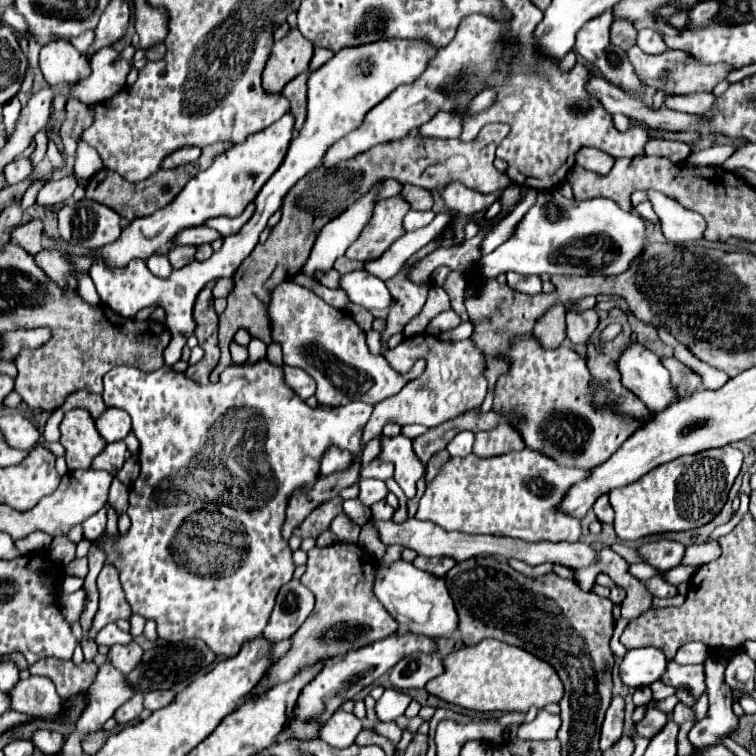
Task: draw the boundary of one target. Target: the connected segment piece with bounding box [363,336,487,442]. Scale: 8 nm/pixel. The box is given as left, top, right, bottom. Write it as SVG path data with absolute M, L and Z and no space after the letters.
M417 336L413 340L403 340L395 350L387 350L385 354L389 364L401 374L409 372L413 362L421 356L427 358L427 368L421 380L423 384L407 384L399 394L375 404L371 418L363 428L363 442L369 442L371 438L379 436L387 422L395 422L399 426L423 424L427 428L433 428L471 408L481 406L487 394L487 378L483 378L485 354L479 352L471 338L459 342L443 342L433 336Z

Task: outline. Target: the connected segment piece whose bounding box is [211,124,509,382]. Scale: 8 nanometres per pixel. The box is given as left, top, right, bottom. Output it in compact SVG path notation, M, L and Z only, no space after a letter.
M487 124L471 142L405 136L395 142L373 146L371 150L355 158L349 158L347 162L339 162L339 166L333 166L333 168L325 168L323 164L319 164L315 170L303 176L283 198L279 224L271 230L269 238L263 244L255 246L255 250L243 260L243 264L233 276L235 288L227 296L225 312L219 316L221 360L211 372L211 382L217 382L219 374L232 363L229 344L239 328L245 328L253 338L259 338L267 346L271 344L269 318L267 318L269 294L281 280L287 280L289 276L293 278L295 274L301 272L301 268L305 266L309 258L309 252L317 234L327 222L337 218L339 212L347 210L353 202L357 202L363 194L367 194L373 184L387 178L393 178L401 184L409 182L425 190L439 190L451 180L459 180L465 186L485 194L505 188L509 184L509 178L505 174L499 174L499 170L495 170L493 160L495 160L497 146L507 132L509 132L507 124Z

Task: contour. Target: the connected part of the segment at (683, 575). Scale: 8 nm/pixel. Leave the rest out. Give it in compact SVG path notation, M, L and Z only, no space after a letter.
M675 566L673 570L665 572L665 580L673 586L679 586L683 582L689 582L693 574L695 574L695 568L691 568L691 566Z

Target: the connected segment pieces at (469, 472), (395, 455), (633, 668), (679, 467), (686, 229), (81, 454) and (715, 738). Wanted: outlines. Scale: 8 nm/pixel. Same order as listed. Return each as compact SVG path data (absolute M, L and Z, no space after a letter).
M535 450L509 452L493 458L469 454L465 458L449 458L433 482L427 484L415 518L429 520L447 532L465 534L505 534L525 542L577 542L581 536L581 520L555 512L565 492L589 470L563 468L555 460Z
M381 436L383 448L379 458L385 462L393 462L394 479L401 486L407 498L415 496L415 482L423 476L425 466L417 458L417 454L411 448L411 440L405 436L385 438Z
M635 648L627 650L619 664L621 682L629 688L649 686L651 682L659 680L665 672L667 658L657 648Z
M733 446L711 448L699 454L681 456L647 472L631 486L611 490L609 504L615 510L615 532L619 540L633 542L649 534L695 530L711 522L723 508L727 494L743 462L741 450Z
M647 190L647 200L651 202L655 214L659 216L661 232L669 242L681 244L681 242L691 242L703 238L705 230L705 220L693 212L683 208L679 202L673 198L657 192L657 190Z
M69 410L61 422L59 442L65 448L65 460L69 470L87 470L93 458L107 446L107 442L95 430L93 418L87 410Z
M709 656L705 660L709 710L707 710L707 716L699 720L689 732L689 740L699 752L721 744L721 740L731 736L739 726L739 718L731 710L731 688L723 680L725 666L727 666L727 660L717 656Z

